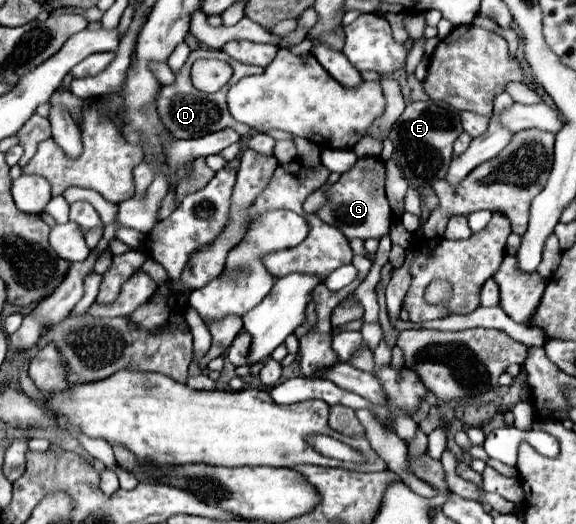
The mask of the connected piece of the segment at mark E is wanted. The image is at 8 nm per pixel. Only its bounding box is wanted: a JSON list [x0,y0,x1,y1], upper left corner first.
[390,100,462,188]

